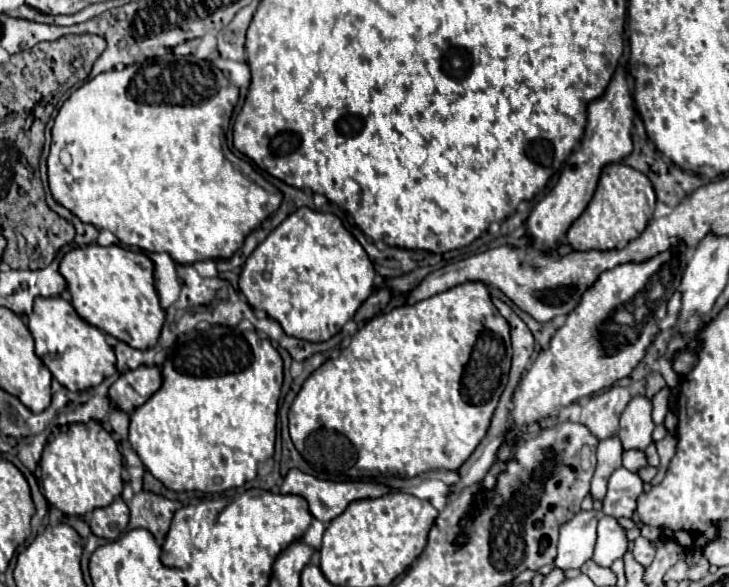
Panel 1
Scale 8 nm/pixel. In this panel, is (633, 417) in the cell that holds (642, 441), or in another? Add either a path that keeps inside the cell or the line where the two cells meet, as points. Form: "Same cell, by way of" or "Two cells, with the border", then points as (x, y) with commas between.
Same cell, by way of (643, 434)

